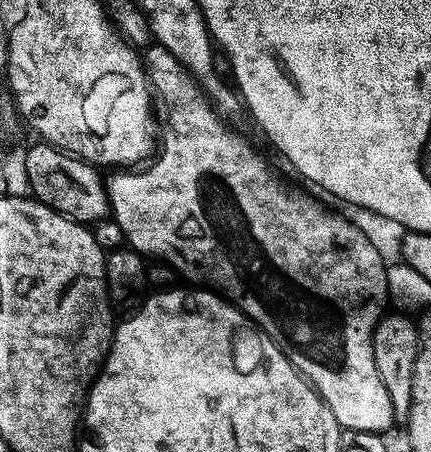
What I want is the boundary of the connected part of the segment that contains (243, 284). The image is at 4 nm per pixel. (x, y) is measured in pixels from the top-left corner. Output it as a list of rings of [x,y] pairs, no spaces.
[[[150,43],[143,52],[143,67],[152,95],[156,99],[158,96],[162,106],[165,107],[165,129],[162,132],[160,129],[159,151],[156,153],[155,159],[145,166],[150,166],[150,168],[117,170],[114,171],[117,173],[113,177],[110,179],[108,177],[104,181],[105,192],[109,196],[111,218],[122,228],[124,243],[146,257],[165,261],[181,276],[193,275],[198,276],[201,280],[206,280],[206,282],[201,282],[208,285],[210,289],[216,290],[236,308],[241,309],[266,336],[272,338],[280,346],[284,356],[313,385],[313,388],[323,398],[325,405],[331,410],[331,414],[335,414],[335,422],[339,422],[342,430],[350,428],[364,432],[388,433],[388,428],[395,423],[395,417],[391,398],[383,386],[383,378],[379,378],[379,370],[375,370],[375,354],[373,353],[373,331],[386,311],[385,304],[390,303],[387,274],[385,273],[387,260],[381,257],[380,250],[349,221],[337,218],[333,212],[324,212],[319,205],[312,204],[309,200],[296,200],[295,197],[288,196],[273,181],[272,174],[265,169],[256,152],[241,137],[236,136],[225,126],[226,121],[214,110],[205,93],[201,91],[200,85],[193,79],[193,75],[177,61],[175,54],[171,54],[159,43]]]

